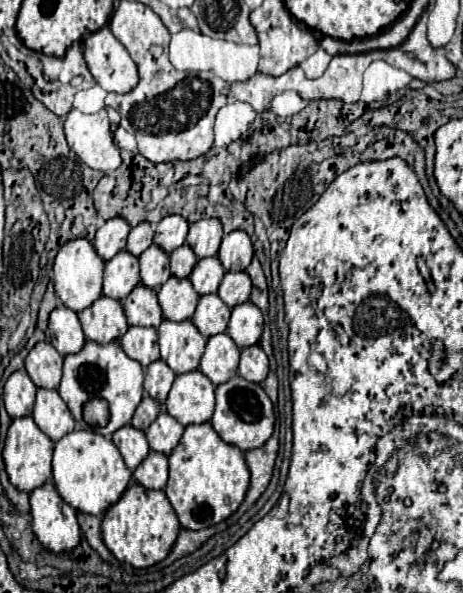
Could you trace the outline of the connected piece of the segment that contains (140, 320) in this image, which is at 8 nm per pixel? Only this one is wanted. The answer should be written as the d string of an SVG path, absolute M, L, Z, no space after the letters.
M138 283L132 293L124 299L124 313L128 319L128 325L140 325L140 327L158 327L162 323L162 309L156 297L156 289L150 289L142 283Z

